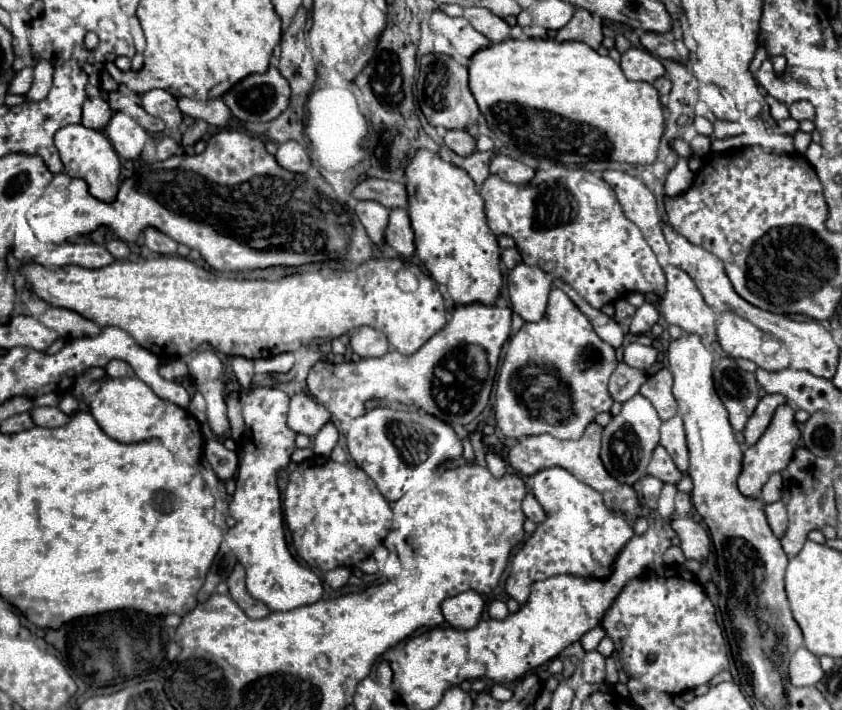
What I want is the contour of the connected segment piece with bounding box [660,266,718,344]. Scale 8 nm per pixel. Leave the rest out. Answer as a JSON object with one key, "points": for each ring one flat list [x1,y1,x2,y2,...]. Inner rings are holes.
{"points":[[664,266,666,288,662,294,662,314,670,324,678,324,686,332,702,336,704,344,716,340,716,314,702,298,692,278,678,266]]}

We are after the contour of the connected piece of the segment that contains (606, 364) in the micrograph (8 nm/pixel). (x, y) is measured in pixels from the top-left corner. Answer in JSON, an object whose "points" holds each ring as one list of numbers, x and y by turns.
{"points":[[550,288,544,320,526,324,508,342,496,382,496,426,508,438,546,432,560,440,580,438,594,414,608,412,612,406,606,384,614,368,616,350,596,336,590,320,572,298,560,288]]}

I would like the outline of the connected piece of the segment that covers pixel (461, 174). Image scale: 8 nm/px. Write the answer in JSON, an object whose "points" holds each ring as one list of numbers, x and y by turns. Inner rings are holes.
{"points":[[418,148,404,170,404,178,408,196,406,212,414,232,416,254,428,266,434,280,446,284,458,304,495,304,502,286,502,272,498,268,502,250,486,224,484,200,472,176,438,154]]}

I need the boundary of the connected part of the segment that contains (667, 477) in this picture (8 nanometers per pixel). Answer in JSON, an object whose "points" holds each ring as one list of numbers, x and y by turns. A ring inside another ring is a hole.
{"points":[[662,446,656,448,654,458,652,458,652,462,650,462,646,474,658,478,658,480,664,482,664,484,666,484,666,482,668,482,668,484,676,484,676,482,680,480,680,476,682,476,682,474,678,472,678,468,674,466,672,458,668,456,668,452,666,452]]}

